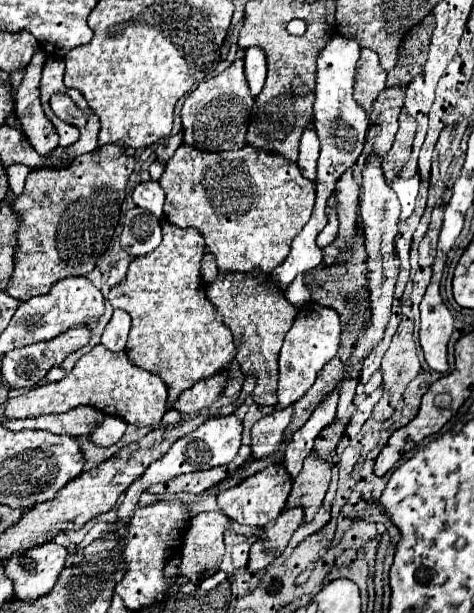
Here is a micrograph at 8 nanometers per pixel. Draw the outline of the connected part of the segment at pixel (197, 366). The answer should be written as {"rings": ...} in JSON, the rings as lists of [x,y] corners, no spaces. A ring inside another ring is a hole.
{"rings":[[[163,224],[163,242],[149,254],[137,256],[129,264],[127,280],[123,286],[117,286],[109,292],[109,302],[115,308],[125,310],[131,316],[131,332],[125,346],[125,354],[133,360],[135,366],[157,374],[171,392],[171,398],[191,388],[195,382],[205,380],[213,374],[219,374],[229,360],[235,358],[235,346],[231,330],[223,324],[221,314],[209,302],[205,288],[207,282],[201,282],[201,258],[205,254],[205,240],[197,228],[179,228],[175,224]]]}

